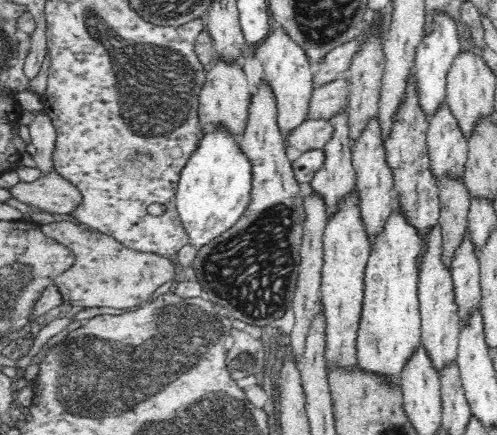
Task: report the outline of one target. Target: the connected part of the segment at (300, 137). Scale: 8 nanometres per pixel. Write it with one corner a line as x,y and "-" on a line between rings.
310,118
293,132
289,146
303,152
323,149
333,140
333,134
335,134
335,123
331,118

